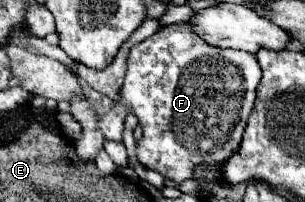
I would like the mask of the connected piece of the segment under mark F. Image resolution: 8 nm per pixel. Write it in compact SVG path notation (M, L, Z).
M185 23L163 27L131 49L121 101L115 105L117 113L127 113L127 109L131 109L143 127L143 139L137 141L135 149L137 159L147 169L159 171L163 177L175 183L191 179L197 163L225 161L231 157L231 153L237 151L247 117L253 111L255 87L261 81L261 67L255 55L209 47L205 41L197 41L197 37L193 37L191 29L187 27L189 25Z

